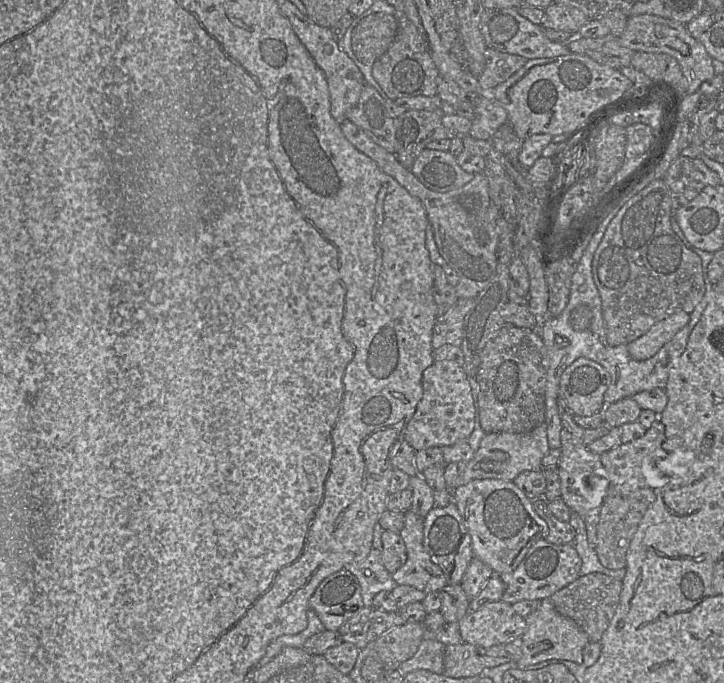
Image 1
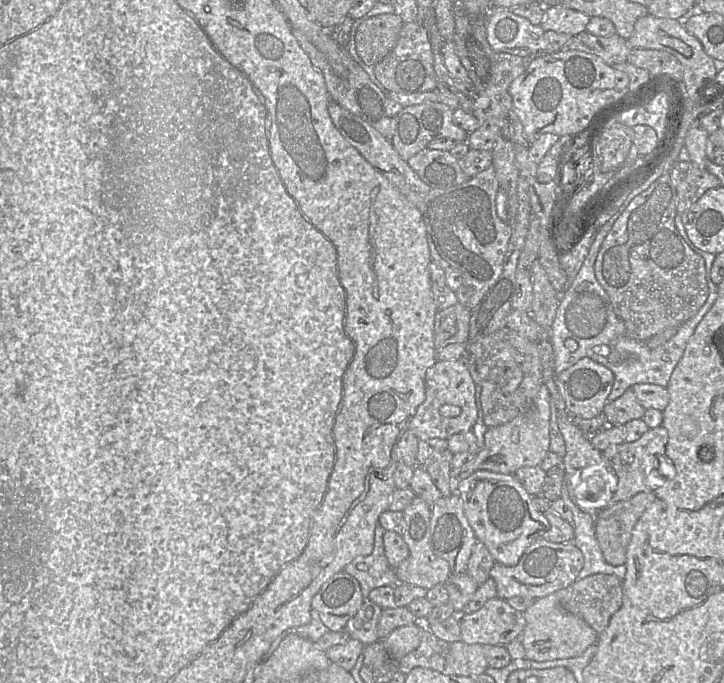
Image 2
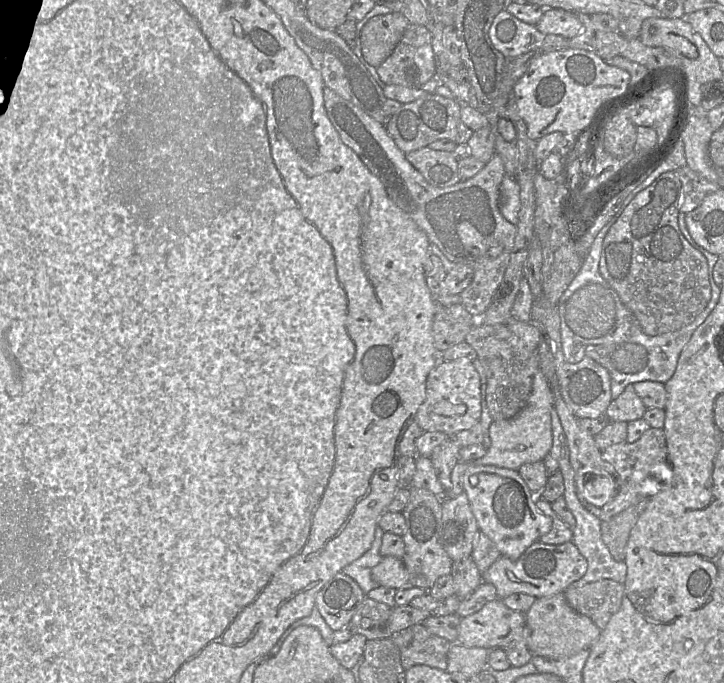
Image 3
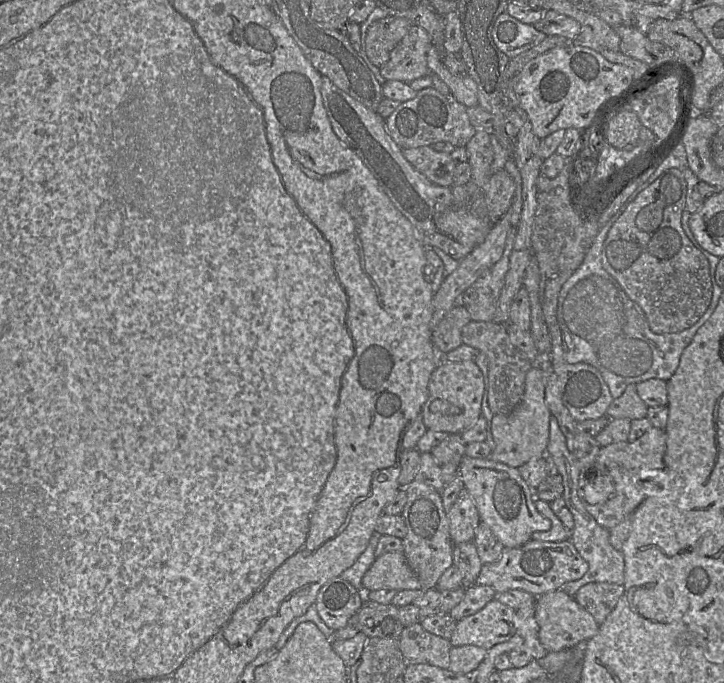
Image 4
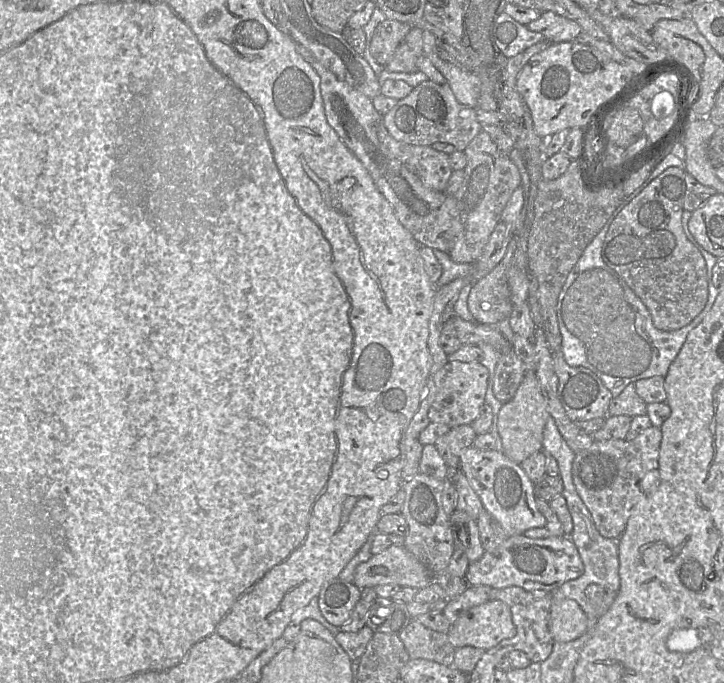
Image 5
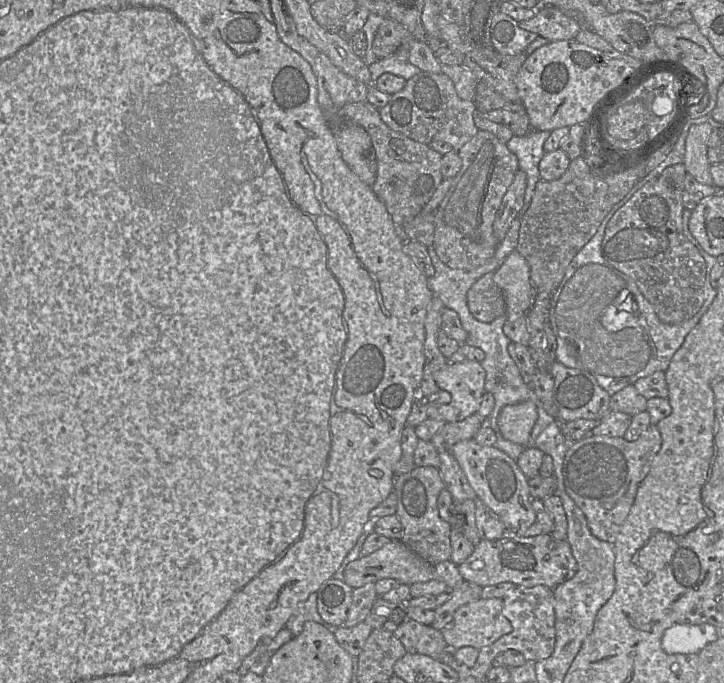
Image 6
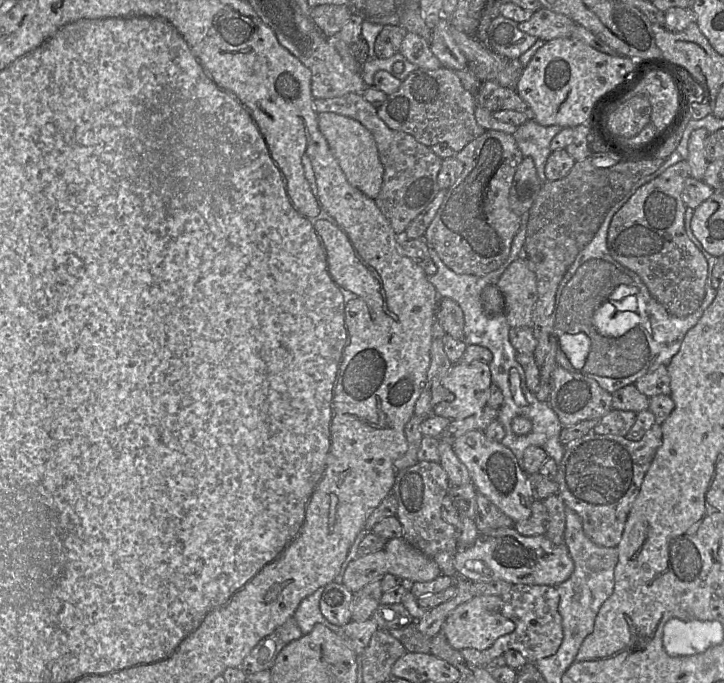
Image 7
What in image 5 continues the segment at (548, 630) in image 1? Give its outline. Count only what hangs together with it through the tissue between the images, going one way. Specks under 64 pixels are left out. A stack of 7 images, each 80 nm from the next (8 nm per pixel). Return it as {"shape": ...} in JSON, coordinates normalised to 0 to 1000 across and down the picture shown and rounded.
{"shape":[[[764,865],[758,919],[767,940],[787,940],[811,924],[812,906],[796,880]]]}

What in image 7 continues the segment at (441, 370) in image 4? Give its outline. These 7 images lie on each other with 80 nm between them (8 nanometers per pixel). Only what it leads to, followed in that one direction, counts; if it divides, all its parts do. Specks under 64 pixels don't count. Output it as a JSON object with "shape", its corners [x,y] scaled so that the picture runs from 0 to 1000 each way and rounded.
{"shape":[[[663,527],[627,531],[609,556],[627,584],[604,590],[598,606],[631,615],[662,603],[673,592],[678,562],[674,531]]]}

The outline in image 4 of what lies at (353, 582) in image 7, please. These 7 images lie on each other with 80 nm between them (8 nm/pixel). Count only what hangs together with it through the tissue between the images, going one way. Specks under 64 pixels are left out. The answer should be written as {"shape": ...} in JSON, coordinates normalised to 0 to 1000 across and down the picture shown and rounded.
{"shape":[[[535,808],[519,816],[500,846],[503,867],[525,862],[577,864],[581,854],[564,827],[558,808]]]}

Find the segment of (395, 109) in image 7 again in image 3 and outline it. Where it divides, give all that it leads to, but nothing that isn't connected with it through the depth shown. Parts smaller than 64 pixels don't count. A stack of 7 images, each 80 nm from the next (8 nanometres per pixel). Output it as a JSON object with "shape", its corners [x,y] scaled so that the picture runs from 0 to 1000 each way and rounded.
{"shape":[[[590,136],[572,149],[557,152],[533,182],[537,198],[558,224],[590,215],[597,208],[617,204],[627,209],[644,211],[655,195],[637,176],[638,152],[628,145],[617,145],[602,136]]]}

